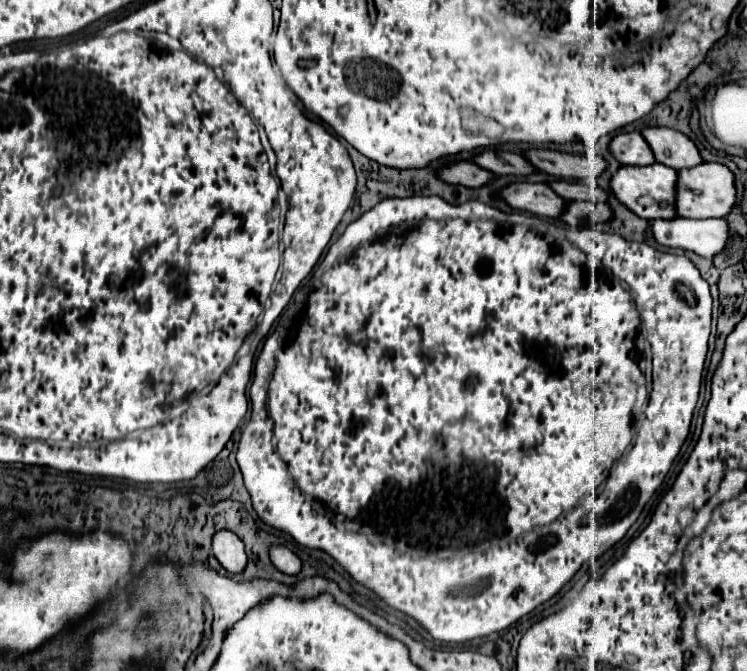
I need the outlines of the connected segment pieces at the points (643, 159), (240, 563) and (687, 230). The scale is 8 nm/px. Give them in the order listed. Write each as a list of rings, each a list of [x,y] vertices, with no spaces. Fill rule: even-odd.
[[[621,132],[609,142],[609,152],[623,164],[623,166],[647,166],[653,164],[653,152],[649,144],[643,140],[639,132]]]
[[[231,530],[215,532],[215,536],[213,536],[213,554],[221,562],[221,566],[231,574],[241,572],[247,564],[245,544]]]
[[[671,218],[671,220],[647,220],[655,240],[669,248],[687,248],[697,252],[699,256],[713,258],[713,254],[721,252],[729,240],[727,222],[723,218]]]

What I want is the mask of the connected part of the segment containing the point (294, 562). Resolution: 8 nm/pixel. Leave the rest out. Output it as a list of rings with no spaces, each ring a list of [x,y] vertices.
[[[271,546],[269,550],[271,562],[275,564],[275,568],[279,568],[285,574],[297,574],[301,570],[301,560],[297,554],[293,554],[289,548],[285,546]]]

